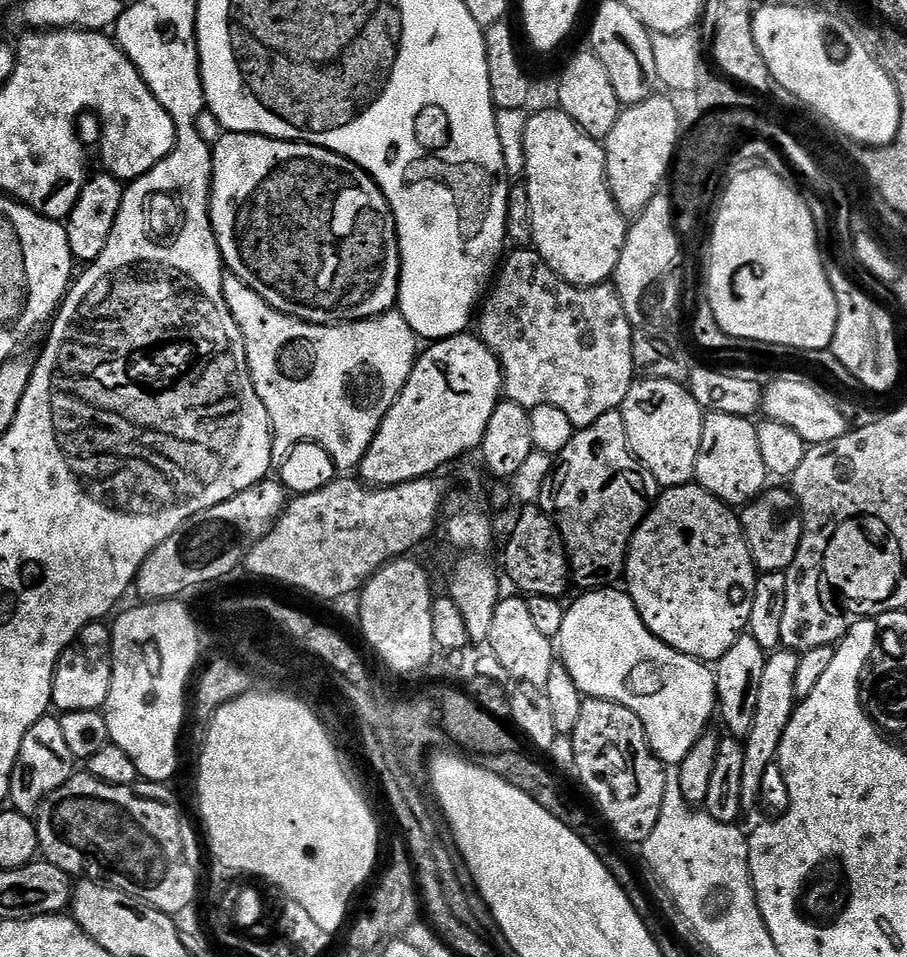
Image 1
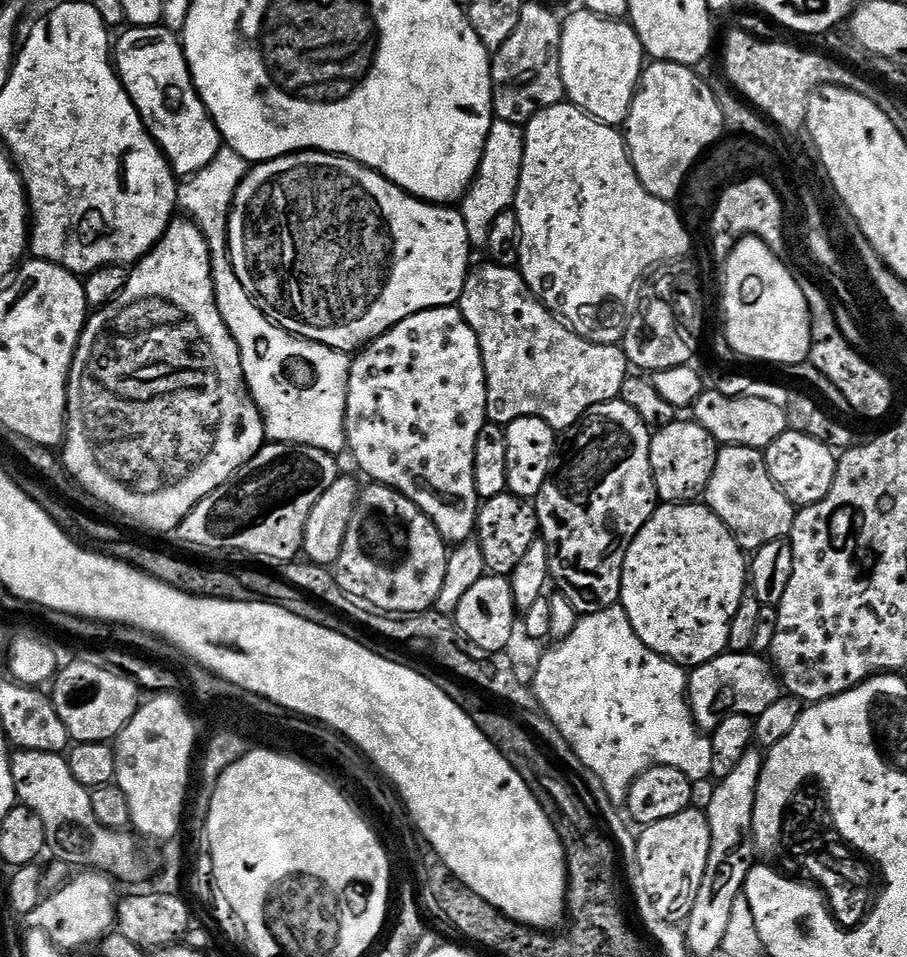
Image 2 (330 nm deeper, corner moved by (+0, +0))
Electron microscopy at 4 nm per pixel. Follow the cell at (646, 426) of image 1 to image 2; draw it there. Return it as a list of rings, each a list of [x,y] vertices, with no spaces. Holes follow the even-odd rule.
[[[677,418],[670,426],[652,432],[650,466],[656,483],[656,495],[666,504],[691,504],[708,491],[718,445],[695,419]]]

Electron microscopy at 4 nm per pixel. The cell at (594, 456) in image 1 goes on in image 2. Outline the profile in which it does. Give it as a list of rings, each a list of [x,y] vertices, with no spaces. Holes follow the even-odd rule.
[[[618,398],[610,402],[602,402],[598,406],[594,406],[579,422],[563,433],[562,439],[558,444],[558,467],[548,475],[548,480],[542,486],[539,494],[536,495],[534,503],[538,514],[538,522],[540,523],[540,536],[546,542],[548,553],[550,554],[550,570],[548,574],[551,583],[554,585],[555,591],[564,595],[573,610],[579,614],[589,616],[598,610],[606,610],[619,605],[626,550],[630,546],[632,539],[638,534],[638,530],[642,530],[642,526],[646,526],[646,522],[656,513],[658,507],[656,483],[654,482],[654,474],[650,466],[651,441],[652,432],[646,426],[646,422],[642,422],[642,418],[638,418],[638,410],[634,410],[634,406],[626,406],[626,402],[622,402]]]

